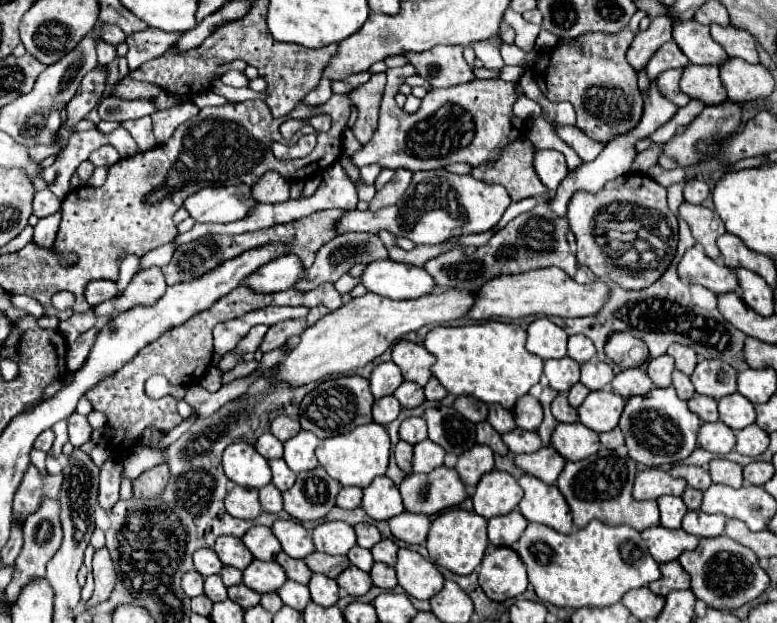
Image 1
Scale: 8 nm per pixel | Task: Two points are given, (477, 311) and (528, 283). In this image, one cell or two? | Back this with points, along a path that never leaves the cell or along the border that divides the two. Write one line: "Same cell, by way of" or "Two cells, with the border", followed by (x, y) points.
Same cell, by way of (511, 296), (527, 283)

